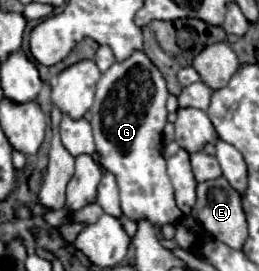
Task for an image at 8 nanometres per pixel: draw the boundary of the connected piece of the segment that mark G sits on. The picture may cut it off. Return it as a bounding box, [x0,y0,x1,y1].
[90,51,182,225]

